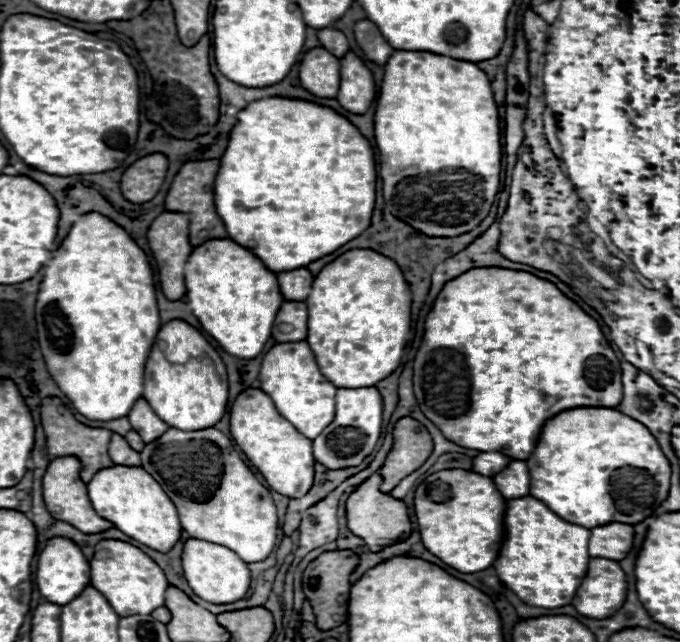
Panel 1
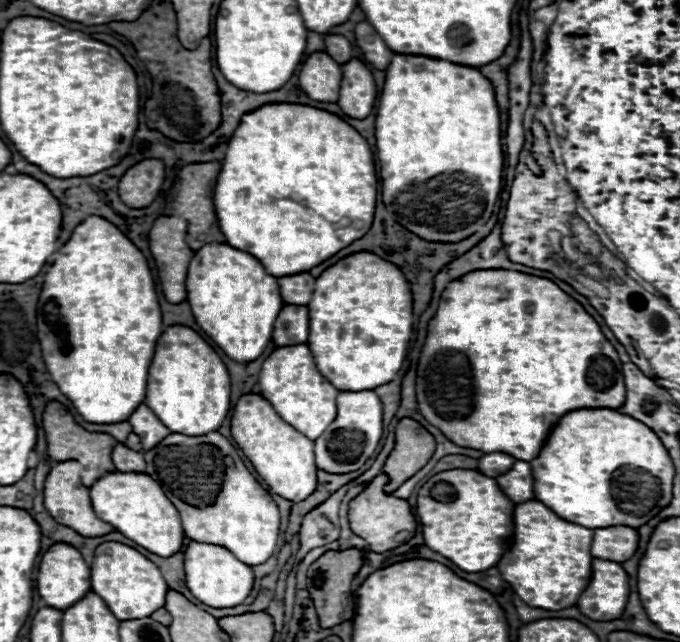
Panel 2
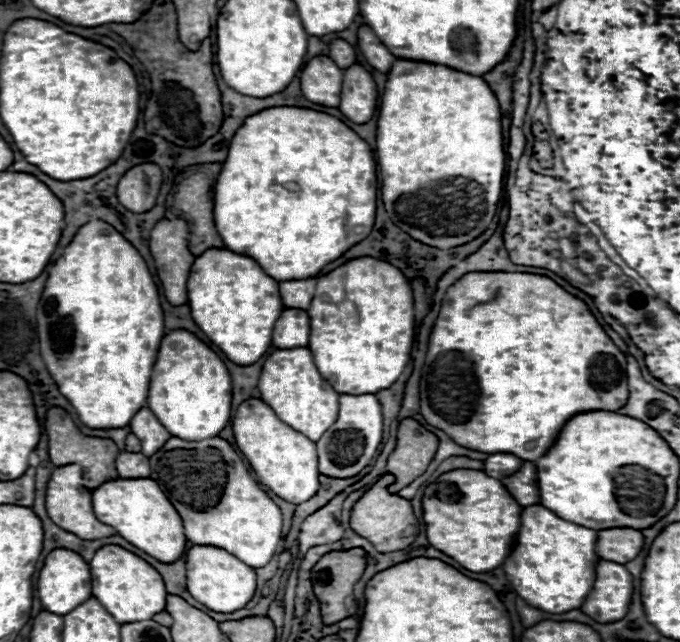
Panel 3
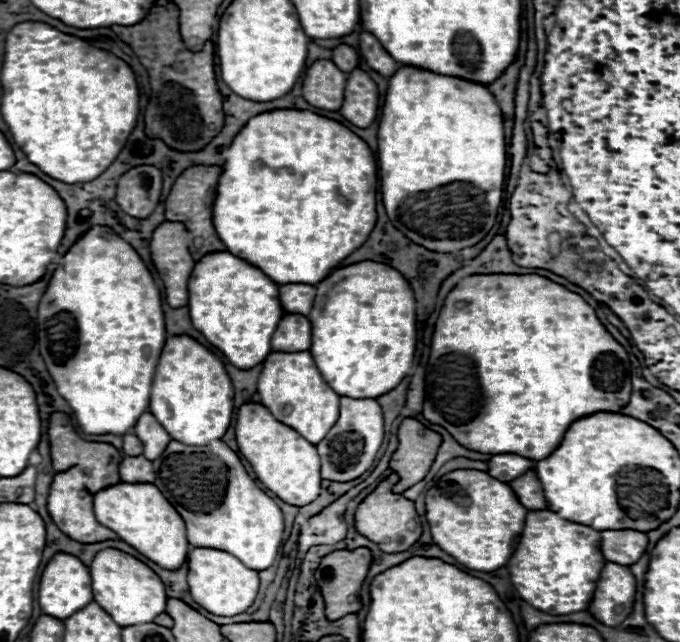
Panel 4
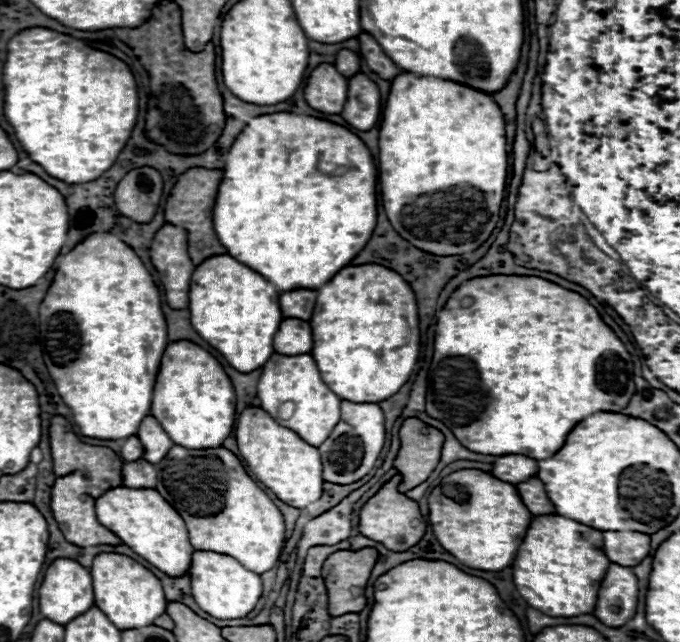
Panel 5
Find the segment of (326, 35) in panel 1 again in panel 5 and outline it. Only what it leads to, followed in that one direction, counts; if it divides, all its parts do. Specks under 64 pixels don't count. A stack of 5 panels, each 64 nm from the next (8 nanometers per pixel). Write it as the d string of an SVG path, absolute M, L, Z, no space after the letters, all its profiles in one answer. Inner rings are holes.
M340 50L338 56L336 56L336 68L342 76L346 78L352 78L354 74L360 72L360 58L358 54L350 52L350 50Z

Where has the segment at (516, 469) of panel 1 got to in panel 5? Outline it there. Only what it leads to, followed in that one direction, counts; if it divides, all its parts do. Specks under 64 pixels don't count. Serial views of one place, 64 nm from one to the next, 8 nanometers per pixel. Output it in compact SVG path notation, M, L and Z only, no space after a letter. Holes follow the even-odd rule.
M530 478L526 482L516 484L516 490L520 492L522 502L534 516L544 516L544 514L556 514L554 504L546 496L546 488L538 478Z

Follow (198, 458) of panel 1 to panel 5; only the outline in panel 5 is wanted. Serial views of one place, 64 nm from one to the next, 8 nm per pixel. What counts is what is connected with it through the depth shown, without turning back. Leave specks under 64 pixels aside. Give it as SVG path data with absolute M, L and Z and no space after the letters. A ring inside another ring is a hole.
M174 446L166 454L166 460L156 464L156 472L158 472L156 490L184 518L190 544L196 550L228 554L236 558L244 568L256 574L264 574L276 566L286 542L284 518L276 504L246 474L242 462L230 450L226 448L186 450L182 446Z

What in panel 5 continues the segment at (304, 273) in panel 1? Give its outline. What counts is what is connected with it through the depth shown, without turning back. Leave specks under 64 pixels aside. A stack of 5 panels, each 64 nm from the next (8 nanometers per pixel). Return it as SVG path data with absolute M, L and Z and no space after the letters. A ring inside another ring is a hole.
M290 290L280 292L282 316L296 316L300 320L310 320L316 304L316 292L312 290Z

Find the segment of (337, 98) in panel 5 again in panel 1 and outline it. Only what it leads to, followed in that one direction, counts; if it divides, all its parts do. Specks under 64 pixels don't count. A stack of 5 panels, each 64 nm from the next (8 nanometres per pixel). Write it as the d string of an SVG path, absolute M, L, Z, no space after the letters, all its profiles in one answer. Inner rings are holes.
M314 48L302 56L300 82L310 94L336 98L340 88L340 60L324 48Z

